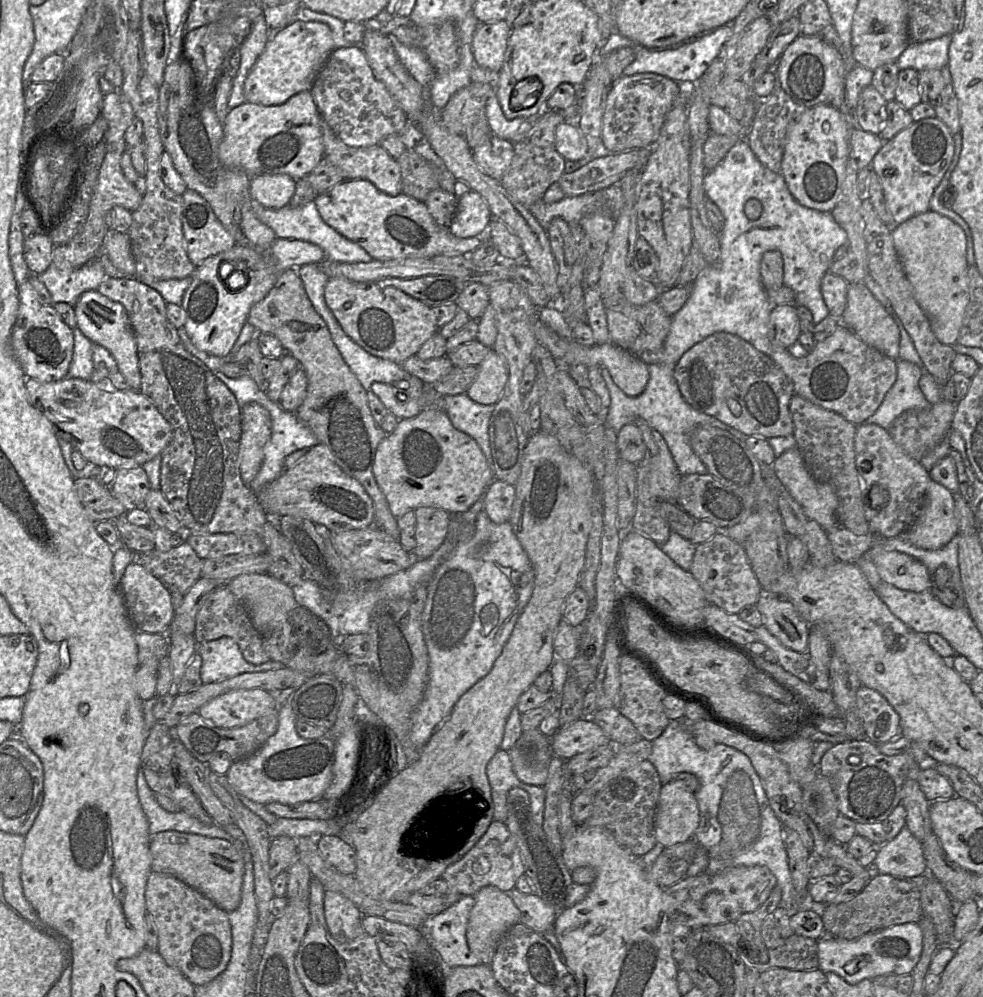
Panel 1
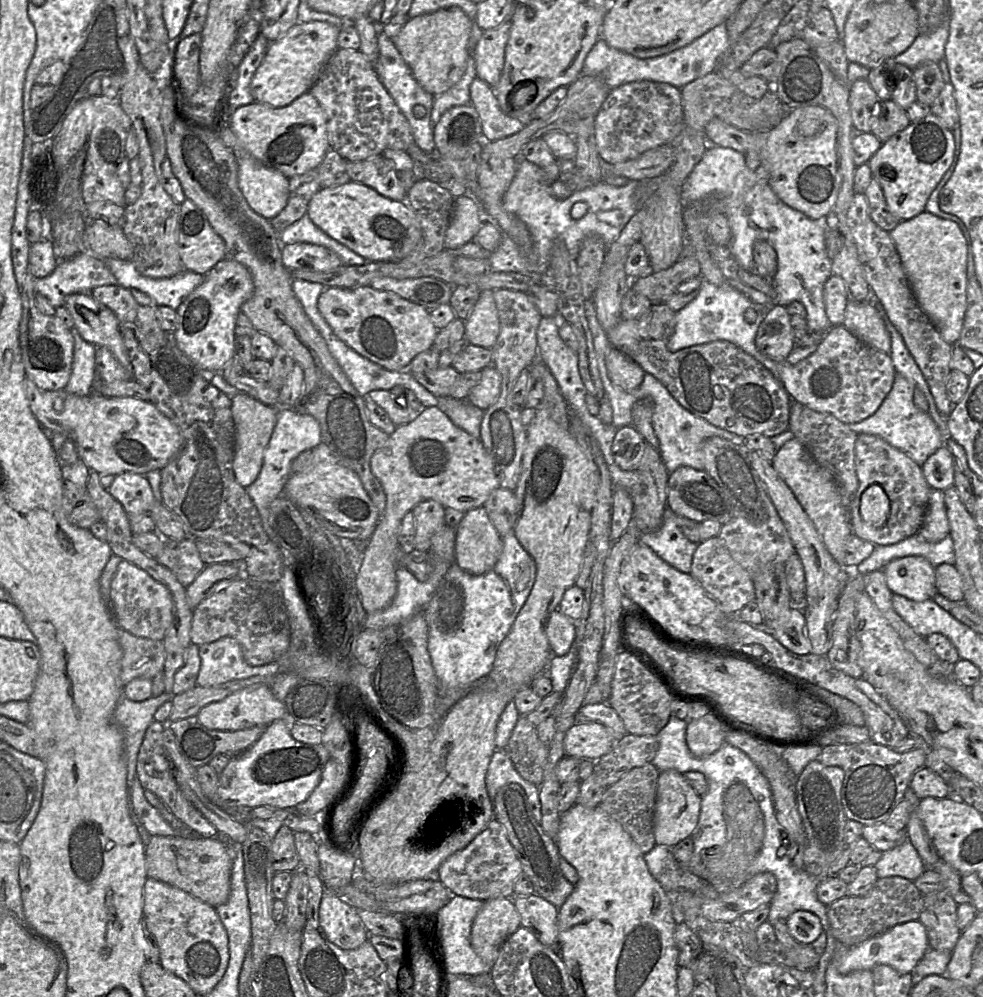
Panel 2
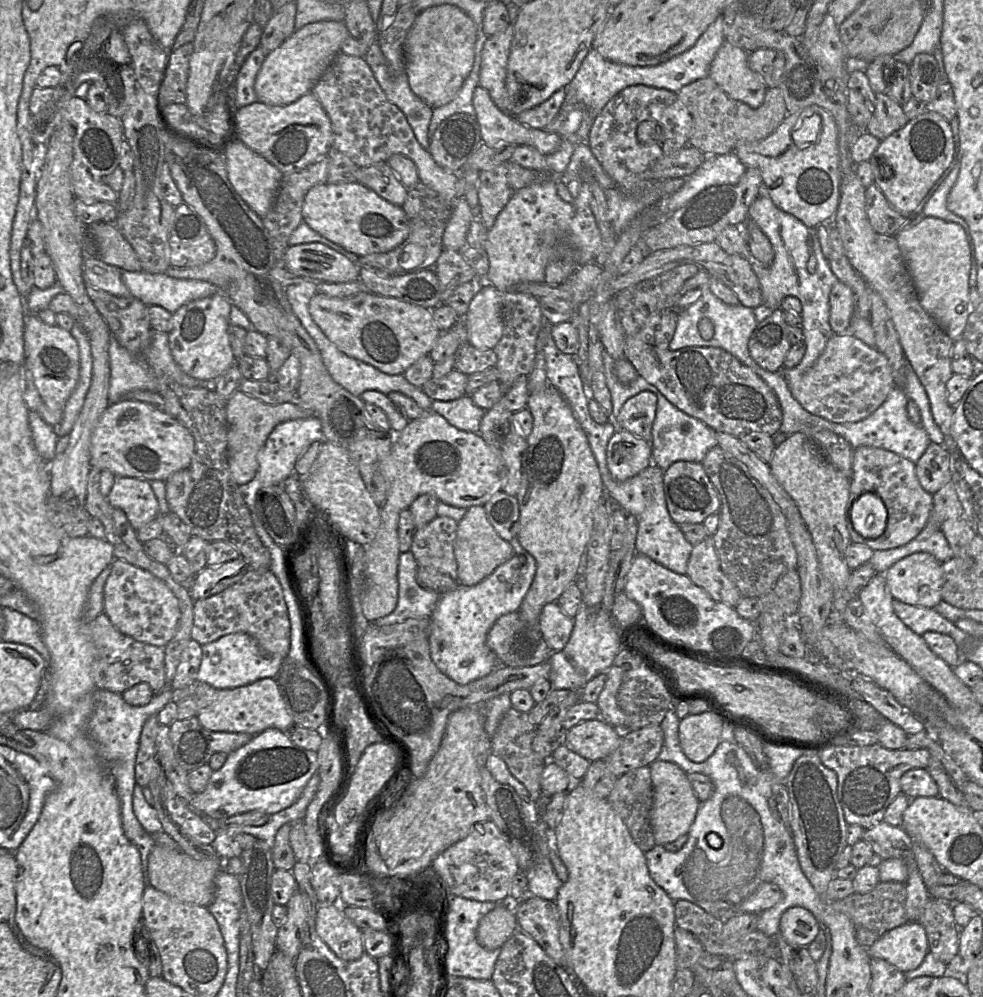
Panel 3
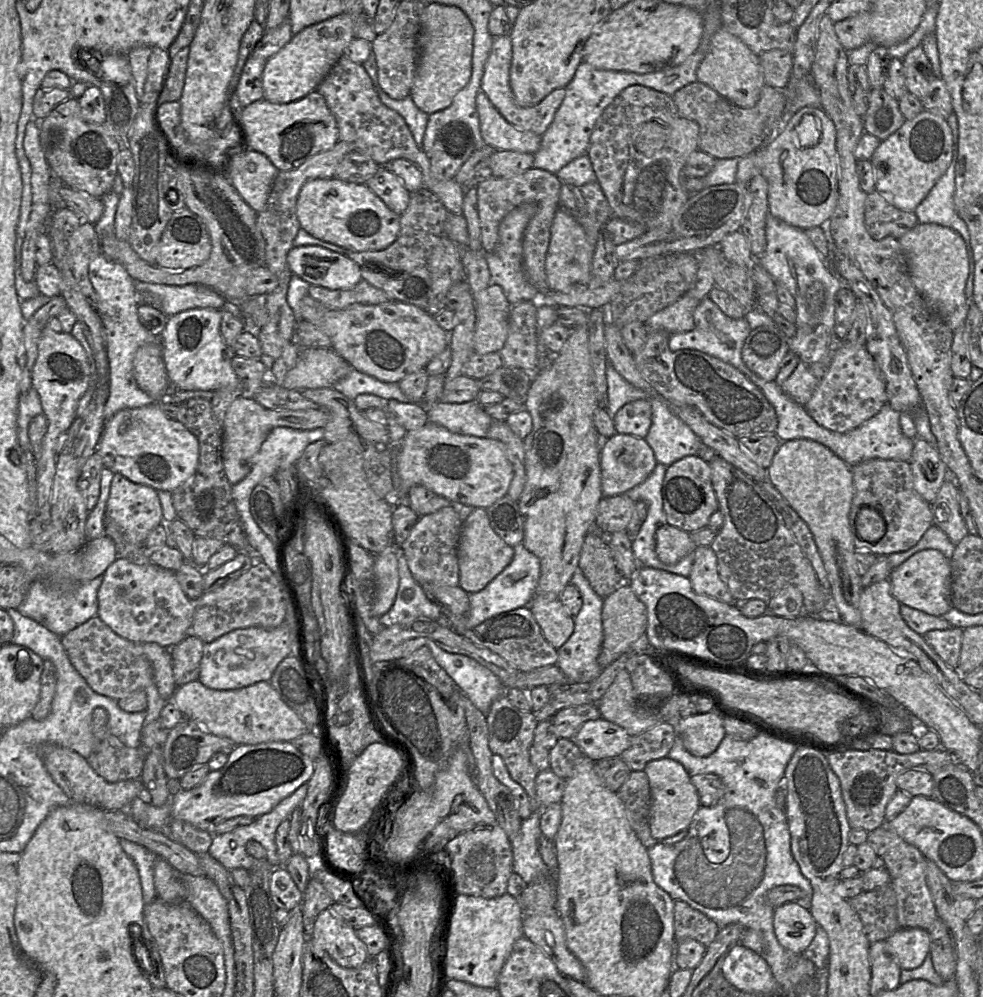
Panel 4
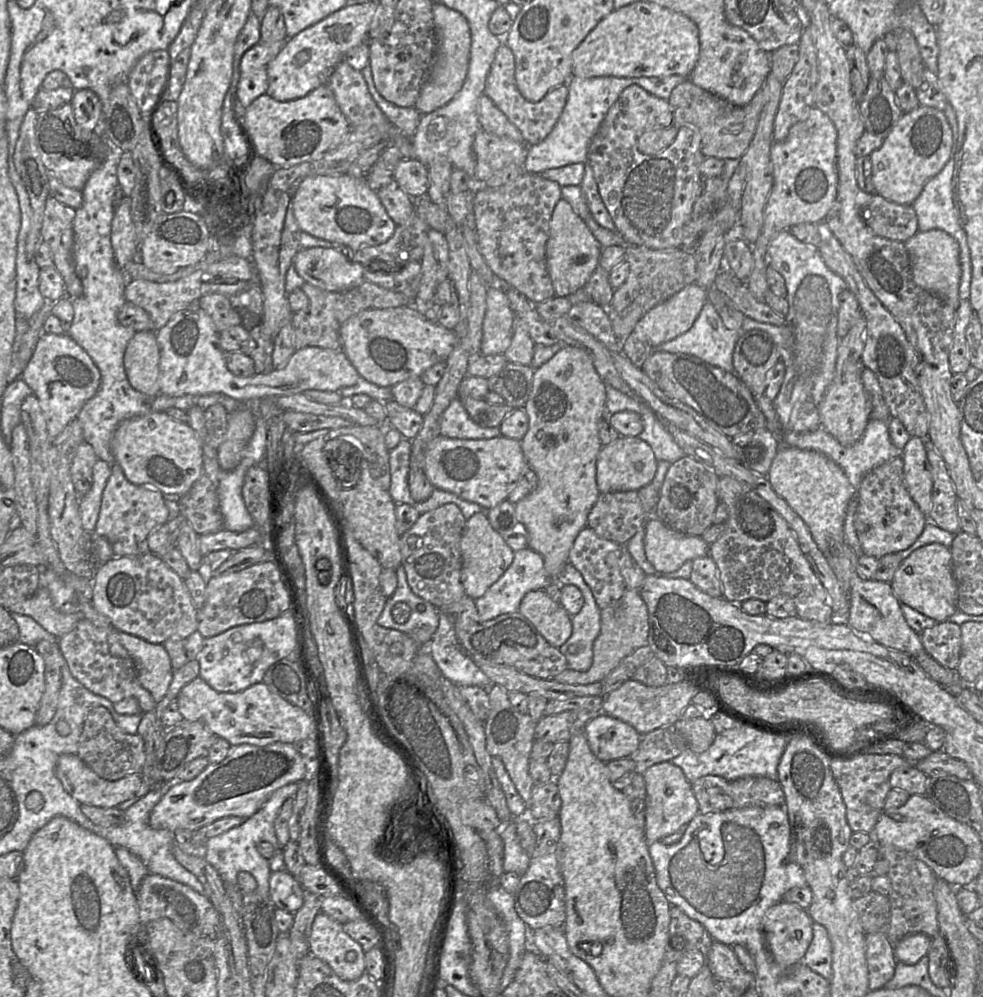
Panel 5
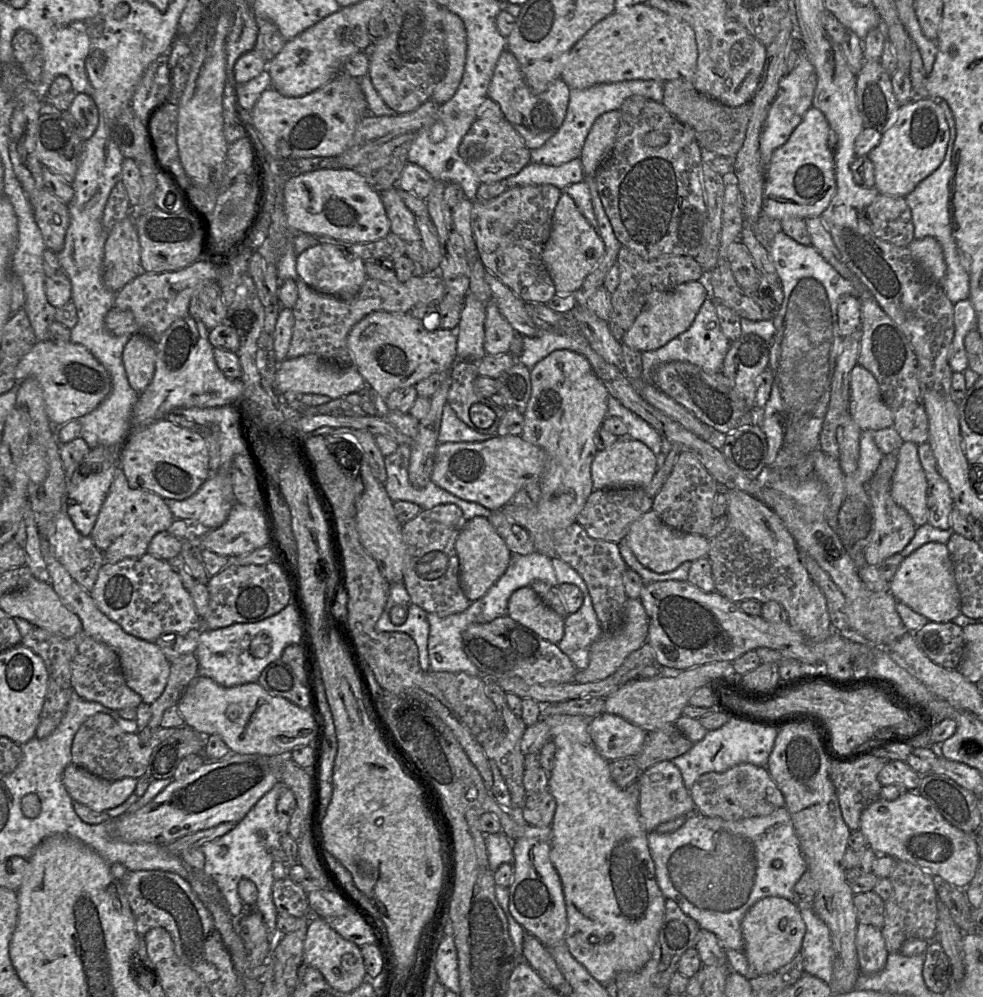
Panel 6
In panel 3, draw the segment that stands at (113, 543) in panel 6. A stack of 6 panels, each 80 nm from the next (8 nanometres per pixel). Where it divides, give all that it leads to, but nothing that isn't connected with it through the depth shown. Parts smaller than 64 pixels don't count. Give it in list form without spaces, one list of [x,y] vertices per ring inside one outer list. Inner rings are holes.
[[[115,476],[107,498],[112,506],[123,510],[135,531],[160,514],[150,482],[144,479]]]

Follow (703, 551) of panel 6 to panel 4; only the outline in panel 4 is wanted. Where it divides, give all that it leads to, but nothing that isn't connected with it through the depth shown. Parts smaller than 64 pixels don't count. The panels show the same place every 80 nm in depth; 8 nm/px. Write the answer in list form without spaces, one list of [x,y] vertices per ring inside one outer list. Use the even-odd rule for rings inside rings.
[[[664,524],[656,531],[655,552],[658,559],[666,565],[677,564],[696,548],[690,533],[675,526]]]

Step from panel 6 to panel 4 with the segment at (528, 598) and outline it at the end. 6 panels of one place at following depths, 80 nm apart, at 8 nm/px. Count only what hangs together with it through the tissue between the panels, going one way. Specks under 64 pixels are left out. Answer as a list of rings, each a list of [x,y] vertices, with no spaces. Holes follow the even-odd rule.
[[[536,594],[529,607],[545,639],[555,649],[561,648],[574,632],[574,617],[556,596]]]

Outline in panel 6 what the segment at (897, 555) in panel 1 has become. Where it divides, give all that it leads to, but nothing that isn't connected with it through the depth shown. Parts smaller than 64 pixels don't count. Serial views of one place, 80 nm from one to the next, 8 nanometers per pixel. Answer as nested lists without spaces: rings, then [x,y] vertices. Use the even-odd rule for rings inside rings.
[[[929,542],[904,558],[892,580],[889,591],[899,602],[930,622],[952,622],[960,613],[960,593],[946,544]]]

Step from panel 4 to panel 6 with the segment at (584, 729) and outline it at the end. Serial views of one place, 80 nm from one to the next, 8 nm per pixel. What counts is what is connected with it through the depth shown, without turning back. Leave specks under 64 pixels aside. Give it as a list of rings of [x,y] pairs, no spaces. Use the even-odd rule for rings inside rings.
[[[606,712],[589,720],[589,732],[597,752],[609,762],[637,756],[647,734],[624,718]]]

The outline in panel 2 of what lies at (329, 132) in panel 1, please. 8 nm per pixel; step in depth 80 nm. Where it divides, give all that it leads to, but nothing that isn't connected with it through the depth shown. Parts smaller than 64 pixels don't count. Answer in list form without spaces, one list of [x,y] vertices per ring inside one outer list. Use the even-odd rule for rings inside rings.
[[[383,154],[362,161],[347,161],[346,169],[351,181],[366,185],[390,200],[406,201],[407,190],[398,171]]]

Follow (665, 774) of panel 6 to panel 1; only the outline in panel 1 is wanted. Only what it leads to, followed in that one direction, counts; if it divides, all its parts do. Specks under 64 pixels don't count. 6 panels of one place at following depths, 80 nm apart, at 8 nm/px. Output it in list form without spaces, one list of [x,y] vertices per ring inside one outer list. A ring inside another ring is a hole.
[[[671,780],[662,785],[656,808],[655,836],[665,848],[693,839],[700,813],[694,792]]]

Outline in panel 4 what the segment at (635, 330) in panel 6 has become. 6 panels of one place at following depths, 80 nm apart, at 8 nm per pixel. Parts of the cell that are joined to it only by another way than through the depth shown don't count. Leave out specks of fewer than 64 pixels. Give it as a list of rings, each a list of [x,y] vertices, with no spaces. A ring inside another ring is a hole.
[[[685,293],[676,302],[656,312],[646,320],[645,325],[648,332],[666,330],[673,335],[694,329],[693,315],[699,303],[700,300]]]

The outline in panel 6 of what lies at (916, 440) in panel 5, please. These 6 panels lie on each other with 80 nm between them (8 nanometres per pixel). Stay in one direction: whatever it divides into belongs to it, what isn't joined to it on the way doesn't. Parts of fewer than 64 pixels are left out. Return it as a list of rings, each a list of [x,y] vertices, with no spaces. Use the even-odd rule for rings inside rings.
[[[903,442],[897,453],[891,496],[911,516],[917,527],[928,522],[927,479],[918,456],[918,445]]]

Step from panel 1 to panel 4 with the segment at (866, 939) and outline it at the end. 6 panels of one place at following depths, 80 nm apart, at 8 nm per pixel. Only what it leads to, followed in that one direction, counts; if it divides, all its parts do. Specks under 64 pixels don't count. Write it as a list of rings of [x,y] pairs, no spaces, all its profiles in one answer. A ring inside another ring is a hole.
[[[899,928],[885,941],[888,953],[901,969],[919,967],[930,950],[930,936],[923,928]]]

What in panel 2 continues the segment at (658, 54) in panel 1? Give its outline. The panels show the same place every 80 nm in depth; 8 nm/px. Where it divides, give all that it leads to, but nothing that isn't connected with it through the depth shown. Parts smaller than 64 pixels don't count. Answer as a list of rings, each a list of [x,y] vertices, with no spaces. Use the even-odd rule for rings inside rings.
[[[725,23],[715,26],[686,46],[662,56],[646,59],[612,48],[603,38],[599,38],[585,58],[581,75],[602,78],[610,90],[642,80],[668,83],[681,89],[688,83],[714,72],[719,67],[722,57],[728,54],[730,47]]]

